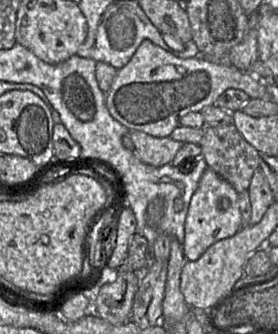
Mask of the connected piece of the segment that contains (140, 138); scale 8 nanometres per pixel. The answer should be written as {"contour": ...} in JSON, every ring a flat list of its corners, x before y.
{"contour":[[129,131,122,139,125,148,134,152,143,163,161,167,171,163,184,143,169,137,156,138,139,131]]}

